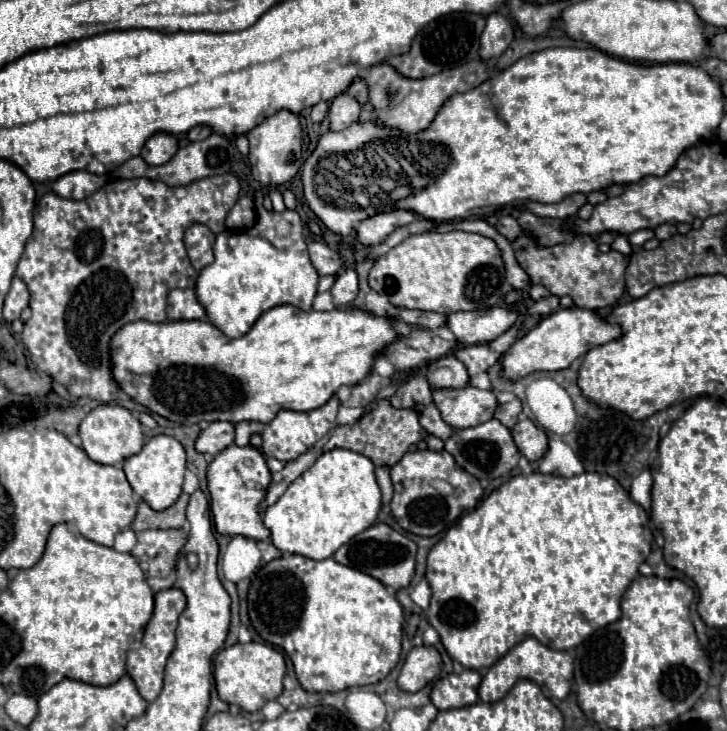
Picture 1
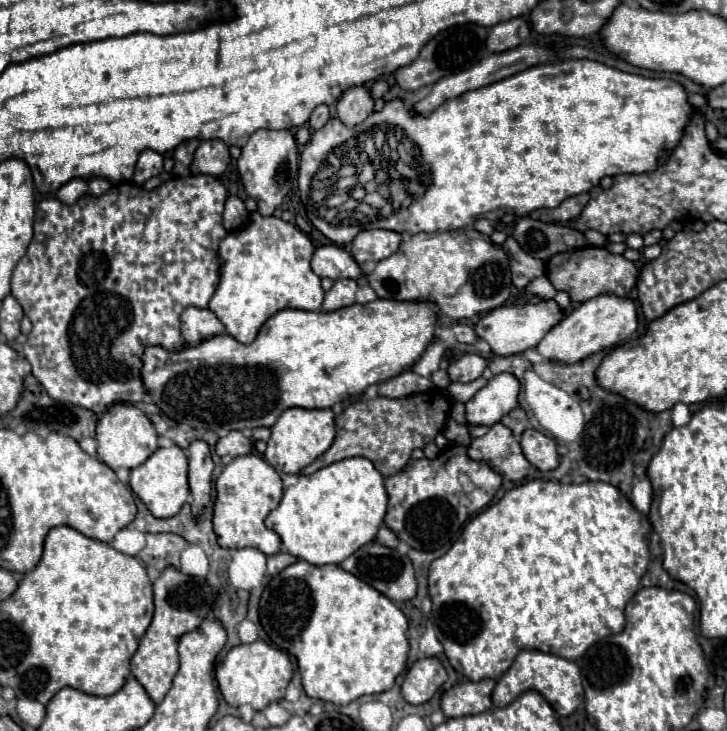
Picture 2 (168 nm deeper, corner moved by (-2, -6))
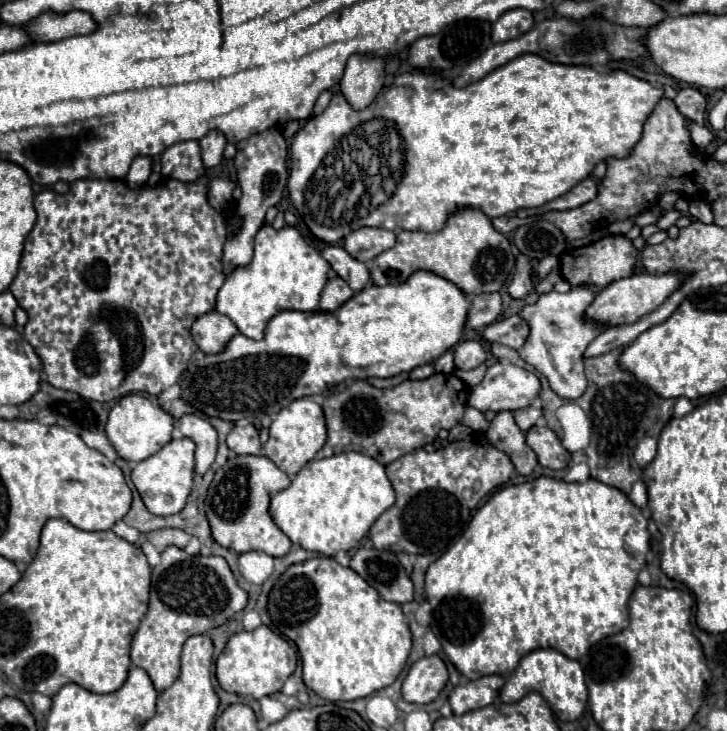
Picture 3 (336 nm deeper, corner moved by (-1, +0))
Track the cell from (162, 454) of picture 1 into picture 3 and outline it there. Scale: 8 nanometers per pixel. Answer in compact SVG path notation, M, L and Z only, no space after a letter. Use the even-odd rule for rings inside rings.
M189 438L171 440L157 454L141 460L133 468L131 480L133 480L135 488L139 490L143 502L151 514L169 516L169 514L177 514L183 510L187 496L193 488L193 464L195 464L193 450L195 450L195 444Z

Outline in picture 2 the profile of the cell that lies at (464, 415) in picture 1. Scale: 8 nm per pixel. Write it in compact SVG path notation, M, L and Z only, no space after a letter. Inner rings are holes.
M502 372L498 376L492 376L490 382L482 390L478 390L470 402L466 402L468 424L492 426L518 406L518 392L520 382L514 374Z

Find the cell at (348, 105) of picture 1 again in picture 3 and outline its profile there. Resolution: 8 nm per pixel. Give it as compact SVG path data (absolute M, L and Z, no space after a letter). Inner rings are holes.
M351 56L345 74L341 78L341 92L347 96L347 102L355 110L367 108L371 100L379 94L385 82L385 64L383 58L365 58L365 56Z

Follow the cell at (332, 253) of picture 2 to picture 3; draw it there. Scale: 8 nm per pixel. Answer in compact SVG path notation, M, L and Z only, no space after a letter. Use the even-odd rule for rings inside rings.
M329 244L321 250L321 256L331 264L331 268L337 272L337 276L341 276L355 292L363 290L365 284L369 282L367 266L363 262L355 260L353 256L349 256L345 248Z

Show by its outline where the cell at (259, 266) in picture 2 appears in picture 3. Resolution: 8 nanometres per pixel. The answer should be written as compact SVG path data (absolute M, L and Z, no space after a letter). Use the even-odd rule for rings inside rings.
M263 224L255 236L255 254L247 266L235 268L217 294L215 310L233 320L239 332L247 338L261 340L267 322L281 310L311 312L319 308L321 290L327 282L329 264L321 254L307 244L301 232L293 226L275 230Z

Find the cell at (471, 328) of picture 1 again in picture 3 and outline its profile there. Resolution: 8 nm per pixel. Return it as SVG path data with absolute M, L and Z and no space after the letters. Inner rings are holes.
M587 286L571 288L565 294L551 290L541 294L535 304L527 304L519 312L519 316L523 316L523 320L527 320L531 328L527 344L523 344L523 348L517 350L519 356L527 364L535 366L541 374L545 374L551 388L565 400L577 400L587 388L587 380L583 374L583 352L591 338L595 338L601 332L599 326L583 318L583 312L593 302L593 296L593 290Z

